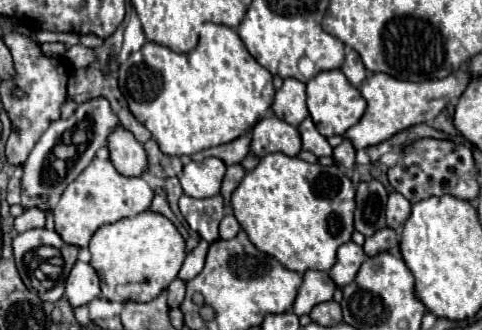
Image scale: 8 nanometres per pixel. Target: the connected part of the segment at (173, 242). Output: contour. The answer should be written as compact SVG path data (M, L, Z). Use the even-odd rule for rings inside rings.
M143 211L135 217L103 225L89 243L91 267L101 277L103 297L109 301L151 301L179 273L185 259L185 241L175 225L153 211Z

